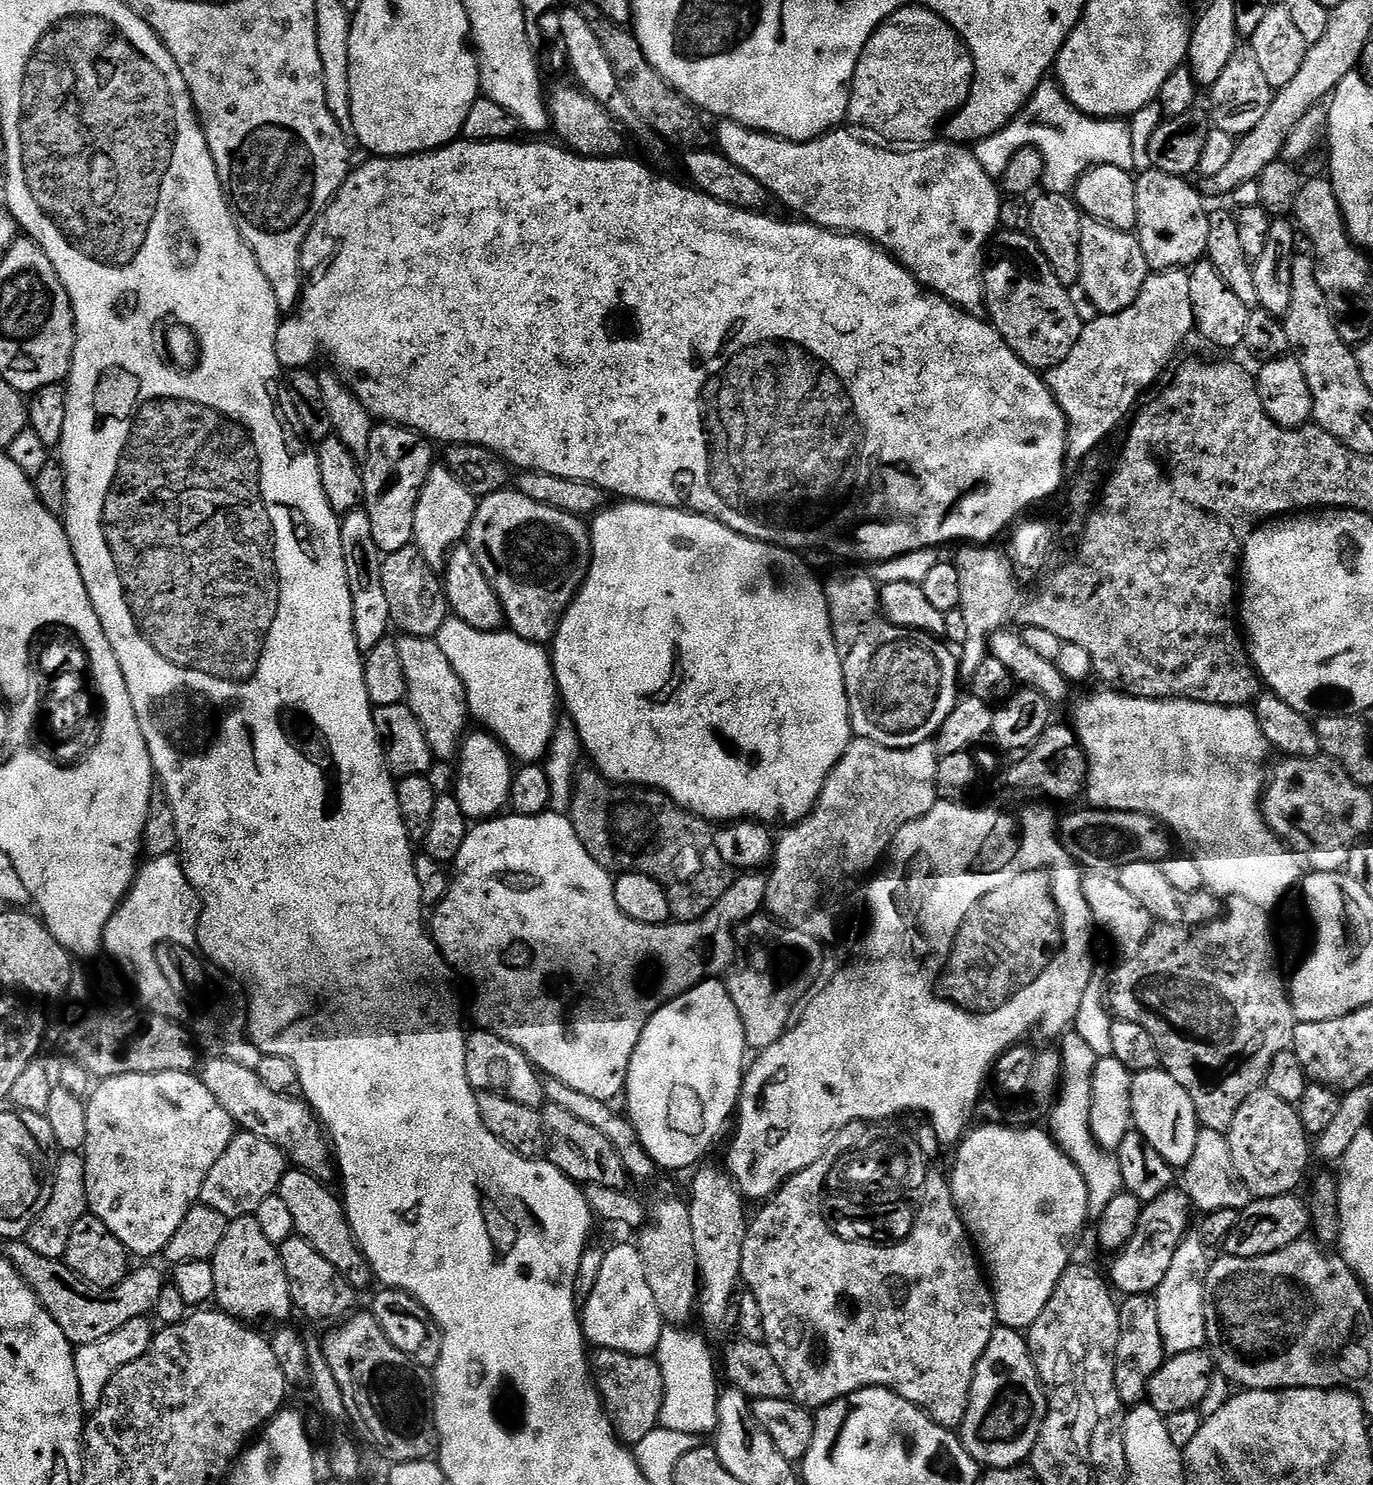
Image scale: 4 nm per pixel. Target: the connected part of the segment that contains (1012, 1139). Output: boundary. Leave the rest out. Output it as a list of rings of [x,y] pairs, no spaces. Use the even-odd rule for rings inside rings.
[[[988,1122],[985,1128],[976,1128],[968,1137],[959,1141],[956,1152],[956,1165],[950,1172],[950,1183],[952,1185],[952,1200],[956,1204],[956,1210],[960,1214],[960,1220],[968,1230],[968,1235],[982,1261],[983,1271],[990,1281],[992,1297],[996,1303],[996,1319],[1003,1327],[1017,1330],[1027,1330],[1034,1322],[1038,1322],[1038,1314],[1046,1310],[1046,1302],[1054,1294],[1062,1274],[1069,1266],[1072,1256],[1072,1243],[1076,1240],[1076,1235],[1084,1228],[1084,1223],[1090,1220],[1088,1214],[1088,1187],[1074,1162],[1061,1150],[1059,1144],[1052,1139],[1047,1131],[1043,1132],[1043,1127],[1029,1126],[1027,1128],[1017,1128],[1015,1126],[1005,1126],[1000,1122]]]

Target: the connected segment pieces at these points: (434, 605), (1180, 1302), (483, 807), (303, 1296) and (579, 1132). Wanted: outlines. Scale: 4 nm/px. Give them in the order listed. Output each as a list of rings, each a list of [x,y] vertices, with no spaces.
[[[409,546],[402,550],[394,550],[387,553],[384,557],[382,566],[382,586],[386,590],[386,599],[390,601],[390,614],[392,615],[393,625],[405,636],[427,636],[435,637],[446,621],[450,618],[448,607],[448,595],[444,592],[444,585],[437,569],[431,568],[422,558],[422,554],[415,546]]]
[[[1189,1234],[1174,1250],[1174,1262],[1166,1270],[1166,1278],[1156,1287],[1156,1309],[1158,1326],[1162,1329],[1164,1351],[1168,1356],[1177,1356],[1187,1352],[1201,1351],[1208,1343],[1206,1334],[1206,1282],[1210,1267],[1209,1249],[1205,1247],[1199,1235]]]
[[[487,730],[469,731],[464,737],[458,753],[460,777],[456,780],[454,795],[462,806],[462,814],[469,821],[479,822],[493,819],[509,807],[510,786],[514,761],[508,755],[508,749]]]
[[[293,1234],[290,1239],[282,1242],[278,1247],[282,1266],[286,1270],[286,1278],[290,1282],[292,1307],[299,1315],[301,1312],[308,1320],[340,1322],[357,1307],[355,1306],[356,1296],[358,1296],[357,1289],[352,1287],[352,1283],[333,1264],[326,1262],[326,1258],[322,1258],[322,1254],[318,1254],[318,1250],[310,1246],[310,1242]]]
[[[545,1103],[540,1117],[546,1130],[546,1159],[549,1164],[558,1166],[562,1174],[566,1174],[571,1180],[581,1186],[593,1184],[594,1186],[610,1186],[610,1190],[625,1190],[629,1187],[630,1177],[624,1169],[622,1158],[618,1150],[601,1134],[594,1130],[590,1122],[582,1122],[582,1118],[574,1118],[570,1110],[562,1110],[562,1106]]]

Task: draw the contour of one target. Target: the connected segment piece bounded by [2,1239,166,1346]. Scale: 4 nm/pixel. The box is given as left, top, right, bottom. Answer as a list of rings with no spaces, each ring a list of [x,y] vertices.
[[[23,1239],[10,1240],[3,1245],[2,1255],[18,1270],[18,1274],[34,1290],[34,1294],[42,1302],[42,1306],[62,1326],[62,1334],[73,1344],[79,1346],[98,1342],[114,1330],[122,1330],[126,1322],[134,1322],[134,1318],[155,1313],[156,1303],[166,1287],[164,1276],[156,1268],[140,1268],[129,1271],[126,1279],[113,1288],[96,1288],[93,1284],[84,1283],[77,1272],[67,1264],[42,1258]]]

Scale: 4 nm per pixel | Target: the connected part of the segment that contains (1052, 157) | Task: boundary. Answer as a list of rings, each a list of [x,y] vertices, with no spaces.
[[[1046,78],[1036,87],[1036,92],[1028,99],[1028,104],[1008,125],[989,140],[981,140],[974,151],[982,170],[993,178],[1003,177],[1010,158],[1023,148],[1037,148],[1044,159],[1044,192],[1063,196],[1075,193],[1076,183],[1086,172],[1098,166],[1118,166],[1135,169],[1136,140],[1120,118],[1098,120],[1087,116],[1064,96],[1055,79]]]

